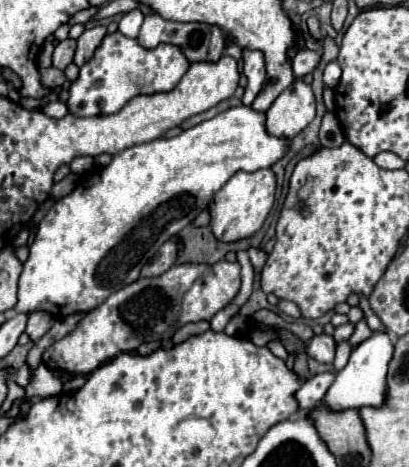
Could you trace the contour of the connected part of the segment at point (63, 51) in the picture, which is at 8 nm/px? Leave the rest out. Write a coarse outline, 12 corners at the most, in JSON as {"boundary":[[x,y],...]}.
{"boundary":[[76,40],[56,42],[52,66],[64,70],[72,62]]}

